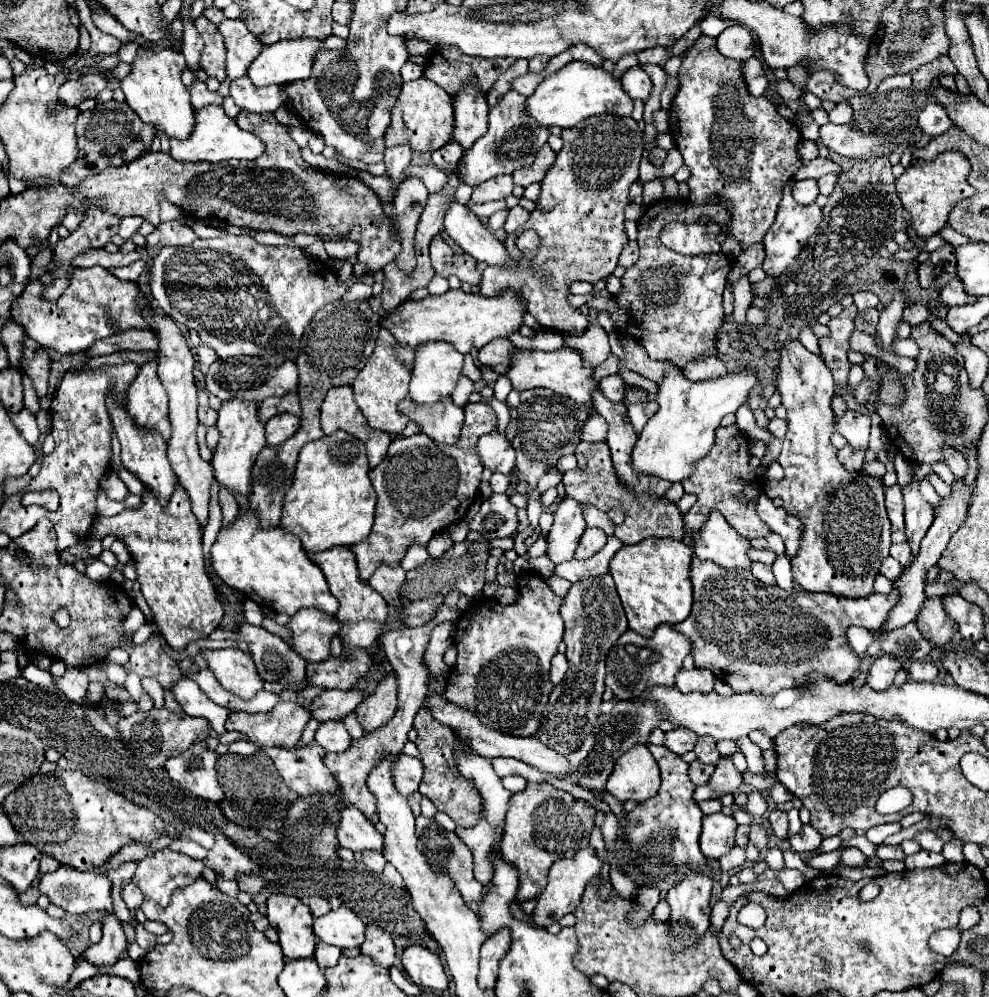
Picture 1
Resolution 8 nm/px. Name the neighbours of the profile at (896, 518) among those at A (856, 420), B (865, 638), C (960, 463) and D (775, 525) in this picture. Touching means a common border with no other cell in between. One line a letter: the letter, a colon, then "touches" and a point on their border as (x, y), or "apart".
A: apart
B: apart
C: apart
D: apart

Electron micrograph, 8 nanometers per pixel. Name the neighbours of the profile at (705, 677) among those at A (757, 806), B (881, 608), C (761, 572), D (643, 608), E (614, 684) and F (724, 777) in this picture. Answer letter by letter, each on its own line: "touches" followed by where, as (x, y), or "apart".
A: apart
B: touches (708, 670)
C: apart
D: apart
E: touches (675, 675)
F: apart

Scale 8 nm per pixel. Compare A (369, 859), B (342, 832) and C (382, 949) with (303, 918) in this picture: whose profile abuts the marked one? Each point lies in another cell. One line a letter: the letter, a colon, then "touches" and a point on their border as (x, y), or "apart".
A: apart
B: apart
C: apart

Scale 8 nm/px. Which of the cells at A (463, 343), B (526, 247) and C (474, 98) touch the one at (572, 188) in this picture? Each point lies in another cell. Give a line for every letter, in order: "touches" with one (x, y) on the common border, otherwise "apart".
A: touches (502, 294)
B: touches (537, 235)
C: apart

